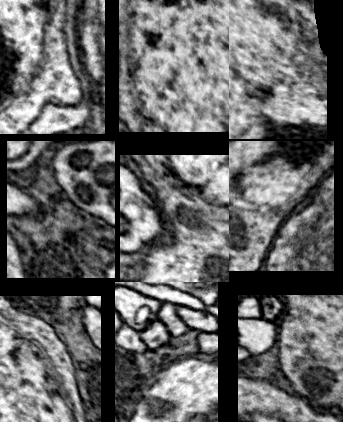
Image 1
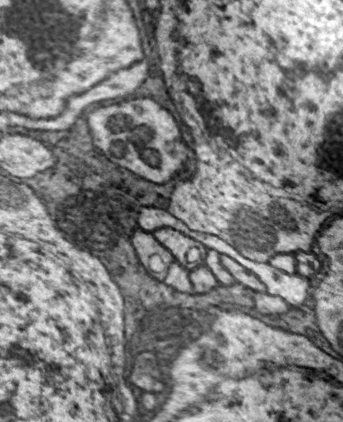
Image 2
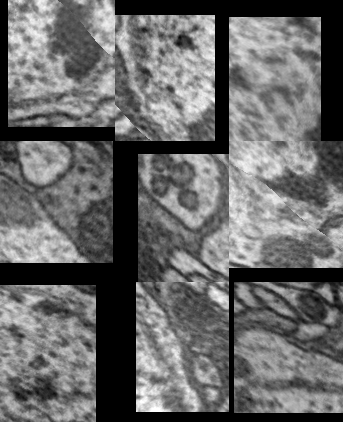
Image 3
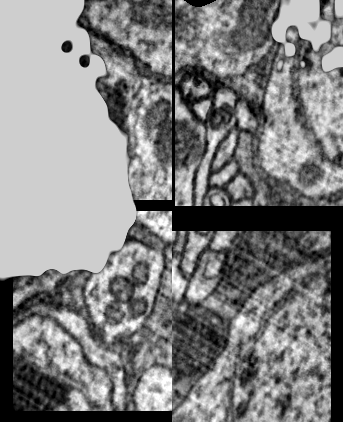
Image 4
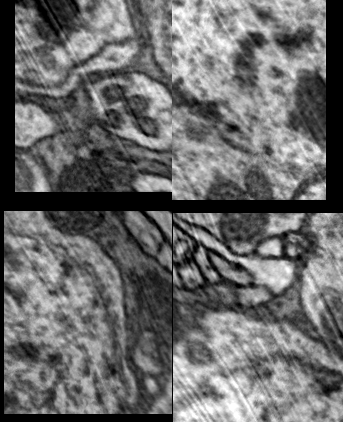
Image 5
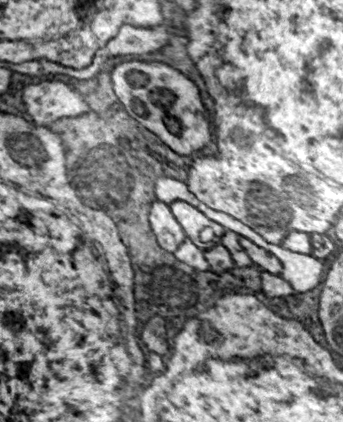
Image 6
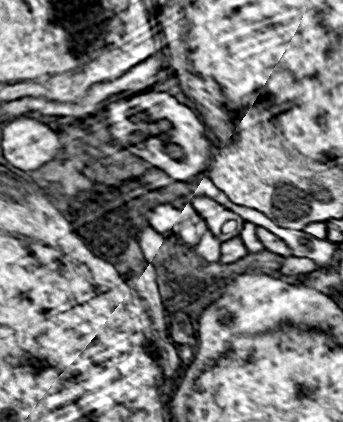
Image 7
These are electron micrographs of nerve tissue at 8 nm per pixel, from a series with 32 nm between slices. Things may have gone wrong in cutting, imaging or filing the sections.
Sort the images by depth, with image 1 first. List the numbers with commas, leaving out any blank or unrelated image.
1, 6, 5, 2, 7, 4, 3

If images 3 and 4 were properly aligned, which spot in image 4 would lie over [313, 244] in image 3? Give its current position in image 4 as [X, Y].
[158, 117]

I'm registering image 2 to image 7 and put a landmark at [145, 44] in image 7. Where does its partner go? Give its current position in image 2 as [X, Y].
[130, 48]

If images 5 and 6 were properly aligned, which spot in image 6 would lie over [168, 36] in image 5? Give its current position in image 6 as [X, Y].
[212, 33]

